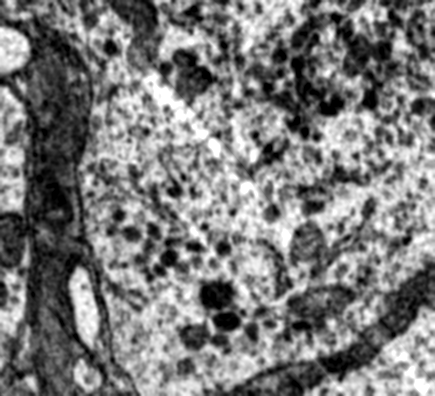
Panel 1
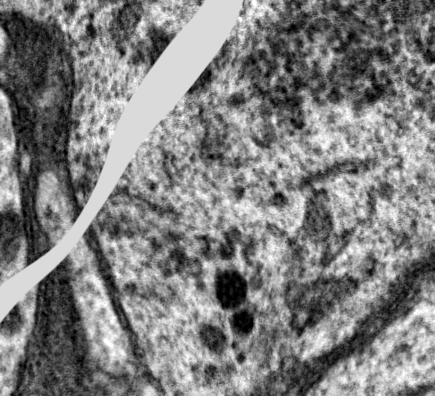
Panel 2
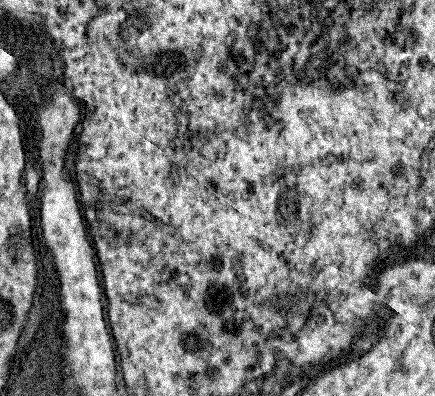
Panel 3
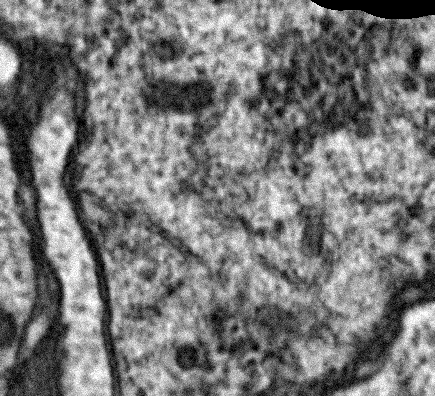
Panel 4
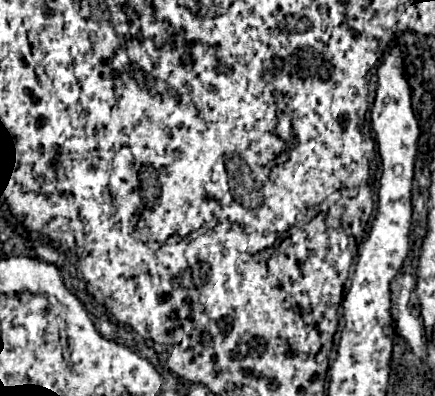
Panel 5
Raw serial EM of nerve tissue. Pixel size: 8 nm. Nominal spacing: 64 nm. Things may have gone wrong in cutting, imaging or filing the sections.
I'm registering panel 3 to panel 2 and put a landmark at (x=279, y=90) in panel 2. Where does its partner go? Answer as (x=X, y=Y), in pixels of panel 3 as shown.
(x=259, y=87)

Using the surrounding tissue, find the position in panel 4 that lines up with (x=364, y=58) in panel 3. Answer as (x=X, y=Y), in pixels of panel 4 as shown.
(x=389, y=103)

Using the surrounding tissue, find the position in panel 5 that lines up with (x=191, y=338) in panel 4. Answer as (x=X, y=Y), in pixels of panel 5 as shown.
(x=253, y=329)

